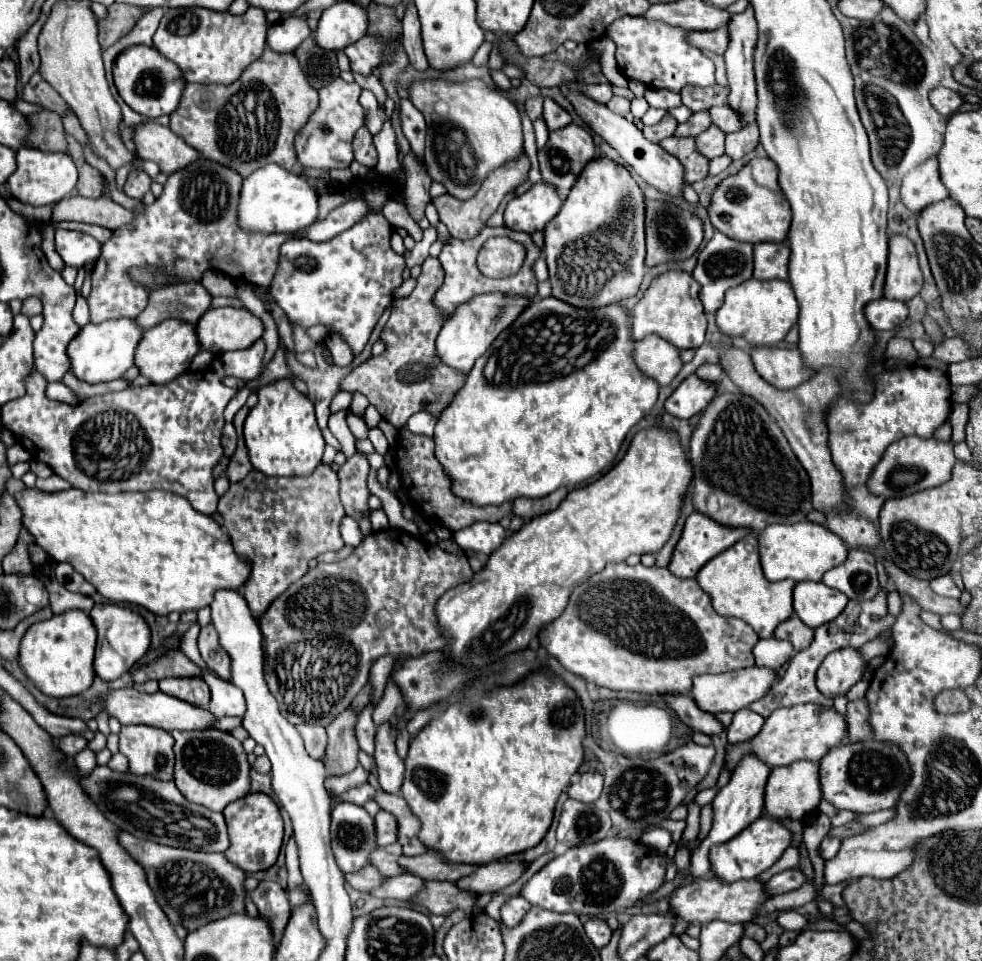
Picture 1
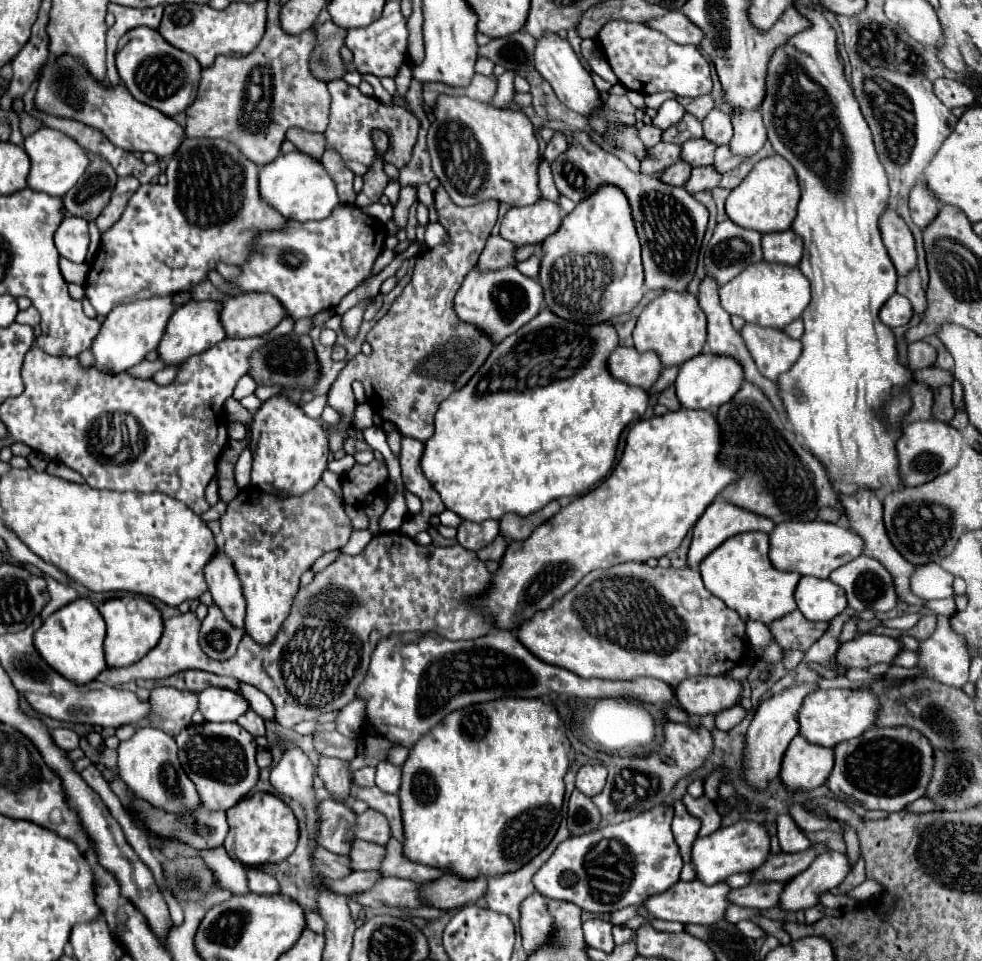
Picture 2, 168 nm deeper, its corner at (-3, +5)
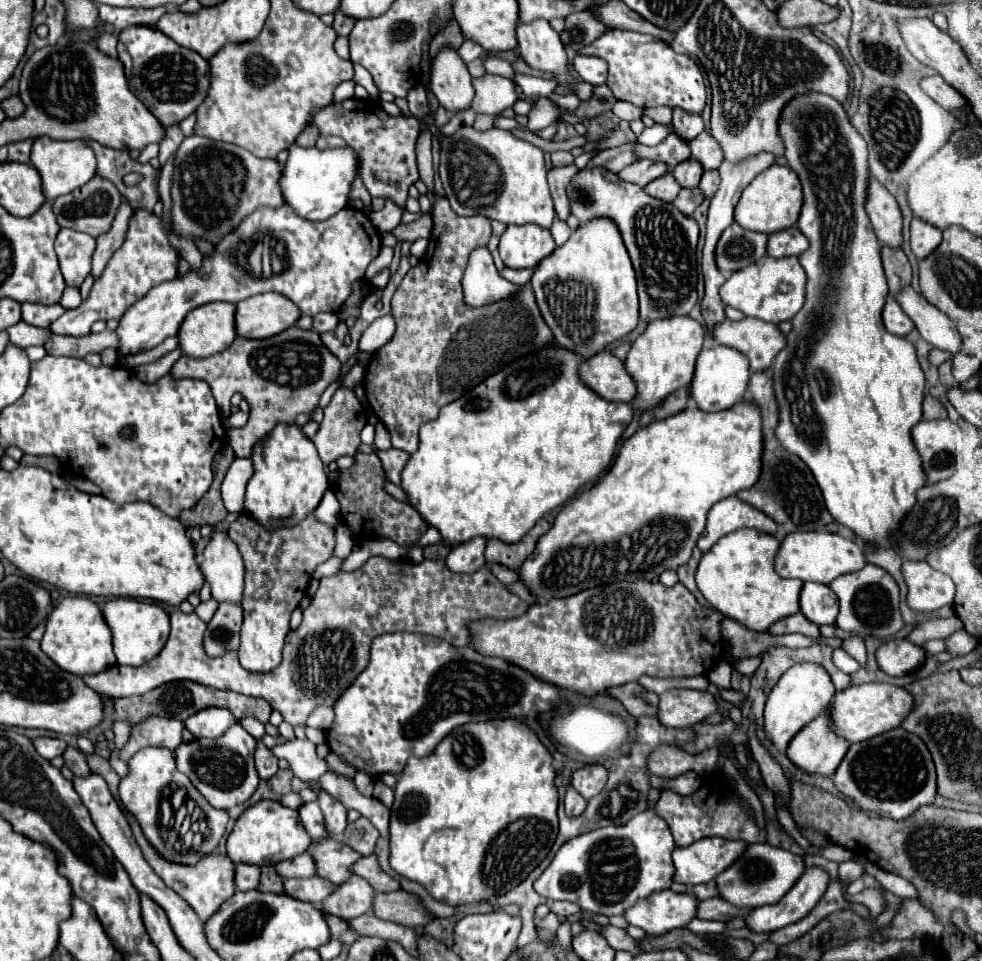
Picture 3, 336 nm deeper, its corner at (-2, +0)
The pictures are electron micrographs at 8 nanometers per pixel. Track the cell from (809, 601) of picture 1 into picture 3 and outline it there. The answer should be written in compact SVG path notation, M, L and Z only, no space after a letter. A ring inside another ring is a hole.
M805 582L801 589L801 613L815 625L833 625L839 613L837 595L823 583Z

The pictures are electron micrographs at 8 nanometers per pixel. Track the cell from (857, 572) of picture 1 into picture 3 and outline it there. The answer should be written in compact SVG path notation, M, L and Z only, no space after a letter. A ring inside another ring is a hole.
M867 563L859 571L837 577L829 587L835 591L841 603L837 625L843 631L857 631L861 637L867 637L867 635L889 637L903 627L903 619L899 611L899 587L885 569L873 563Z

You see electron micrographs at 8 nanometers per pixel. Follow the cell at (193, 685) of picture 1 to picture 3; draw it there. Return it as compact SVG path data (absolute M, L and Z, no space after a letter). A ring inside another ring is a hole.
M149 715L147 719L139 721L131 729L131 737L121 749L121 759L129 761L139 749L149 747L149 745L161 745L167 749L175 749L183 739L181 733L185 729L185 723L173 717L159 717L159 715Z

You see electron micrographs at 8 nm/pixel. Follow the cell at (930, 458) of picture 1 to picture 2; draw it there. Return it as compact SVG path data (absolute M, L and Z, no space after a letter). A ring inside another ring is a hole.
M916 420L904 426L904 434L896 444L904 486L926 484L934 480L938 474L944 474L950 468L954 468L960 458L960 444L962 444L962 434L950 424L940 420Z

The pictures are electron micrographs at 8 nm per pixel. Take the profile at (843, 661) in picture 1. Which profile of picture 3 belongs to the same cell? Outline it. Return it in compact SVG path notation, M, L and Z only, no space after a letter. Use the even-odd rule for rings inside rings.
M891 639L877 647L875 659L887 675L901 677L925 661L925 651L907 639Z

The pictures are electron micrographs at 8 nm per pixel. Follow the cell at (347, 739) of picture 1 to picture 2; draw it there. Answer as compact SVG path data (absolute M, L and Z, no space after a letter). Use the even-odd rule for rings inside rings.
M320 758L318 776L324 782L324 788L332 794L334 800L346 802L350 792L350 778L348 778L348 764L340 758Z

